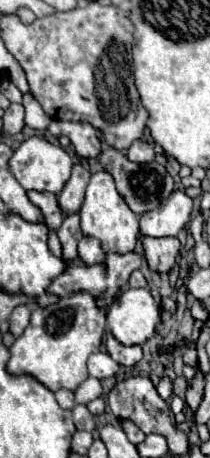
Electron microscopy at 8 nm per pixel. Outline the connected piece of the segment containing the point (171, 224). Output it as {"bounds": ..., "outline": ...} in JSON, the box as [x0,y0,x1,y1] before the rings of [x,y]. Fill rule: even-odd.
{"bounds":[140,192,192,238],"outline":[[[172,192],[156,210],[140,216],[140,234],[152,238],[178,236],[188,224],[192,212],[192,198],[184,192]]]}

